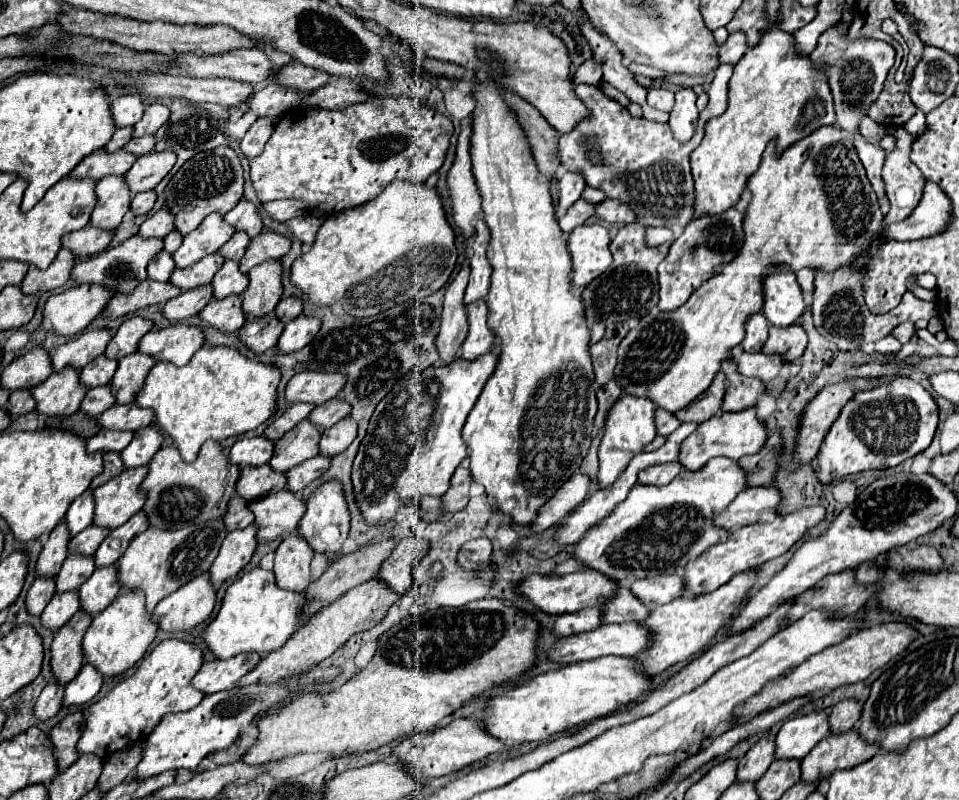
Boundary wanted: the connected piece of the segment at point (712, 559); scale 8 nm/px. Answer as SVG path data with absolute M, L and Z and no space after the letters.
M805 507L795 513L777 515L775 521L771 521L771 523L753 523L747 527L733 529L725 543L713 545L703 555L699 555L697 559L687 563L687 569L683 575L685 585L687 585L685 593L687 595L701 595L701 593L715 591L721 585L725 585L735 573L755 569L759 565L763 565L765 561L771 561L771 559L787 553L797 541L801 541L805 537L805 533L811 527L819 525L819 521L823 521L823 517L825 517L825 507Z

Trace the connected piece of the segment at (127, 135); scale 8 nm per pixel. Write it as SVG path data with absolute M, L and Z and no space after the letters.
M123 127L123 129L117 129L115 133L113 133L113 137L111 137L111 141L103 147L107 153L109 151L117 151L117 149L121 149L129 139L131 139L131 131L133 131L133 127Z

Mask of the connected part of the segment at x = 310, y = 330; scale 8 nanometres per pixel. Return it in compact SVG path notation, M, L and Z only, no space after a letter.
M299 315L295 321L289 321L277 343L279 353L293 353L303 349L317 335L319 325L321 321L317 317L305 317L305 315Z

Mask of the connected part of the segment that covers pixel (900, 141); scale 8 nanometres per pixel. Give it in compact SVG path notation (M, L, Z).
M903 126L889 127L889 133L897 139L897 149L887 155L883 165L885 191L891 201L891 209L883 219L885 225L907 219L921 201L925 187L921 171L910 160L914 137Z

